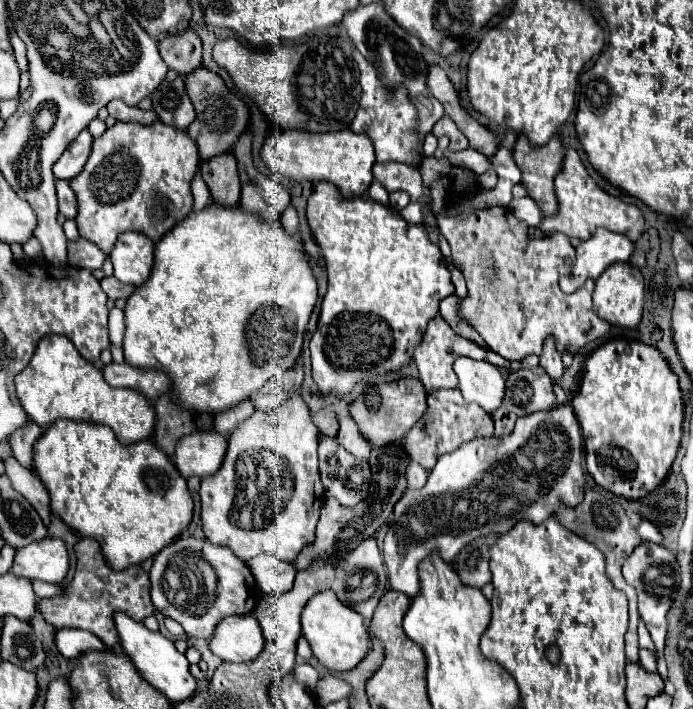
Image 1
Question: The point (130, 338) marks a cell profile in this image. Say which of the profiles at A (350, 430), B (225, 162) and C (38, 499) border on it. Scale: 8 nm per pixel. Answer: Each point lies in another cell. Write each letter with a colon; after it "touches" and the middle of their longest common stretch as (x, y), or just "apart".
A: apart
B: touches (223, 206)
C: apart

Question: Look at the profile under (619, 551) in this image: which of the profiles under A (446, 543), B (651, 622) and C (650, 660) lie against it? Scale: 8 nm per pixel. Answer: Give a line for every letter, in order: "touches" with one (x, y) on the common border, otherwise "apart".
A: touches (571, 505)
B: touches (630, 585)
C: touches (638, 656)

